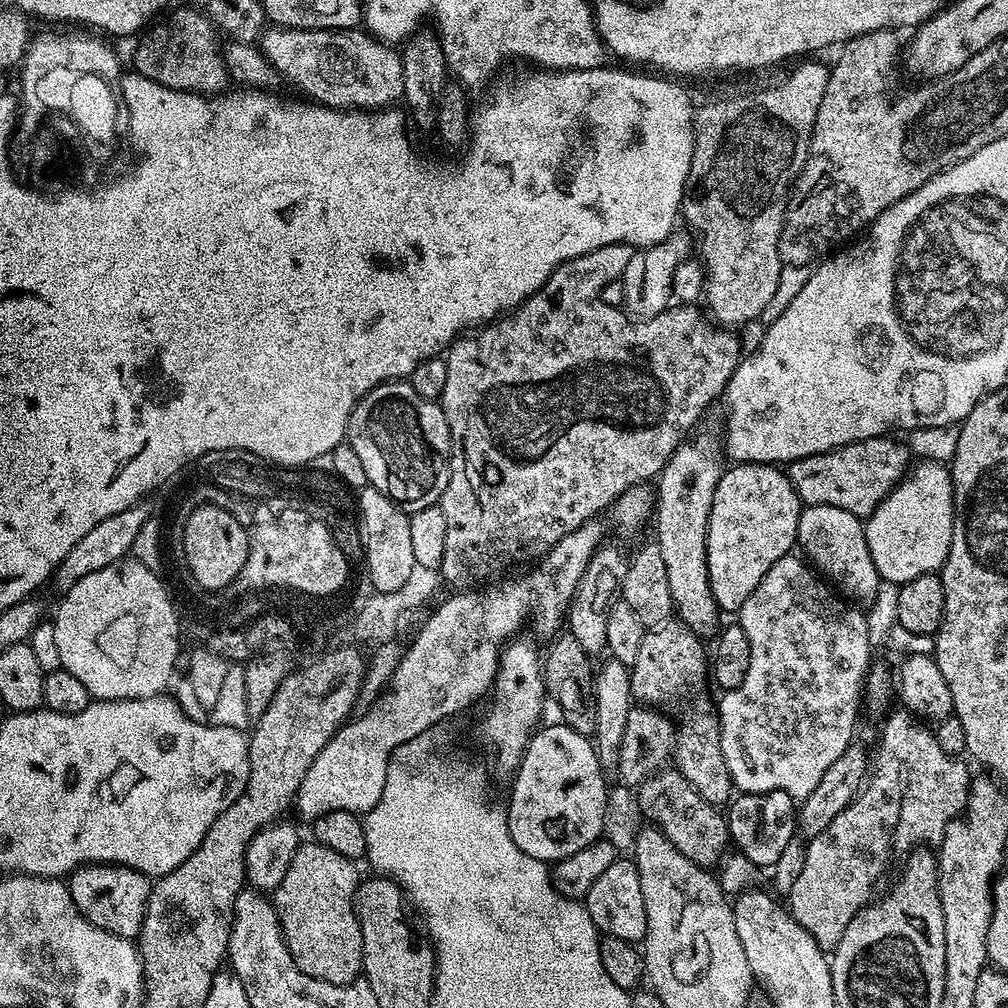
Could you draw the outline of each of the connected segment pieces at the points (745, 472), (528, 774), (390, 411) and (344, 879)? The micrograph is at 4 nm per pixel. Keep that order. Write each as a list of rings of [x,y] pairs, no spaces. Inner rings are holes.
[[[736,464],[721,475],[710,506],[706,538],[710,590],[721,610],[739,613],[758,582],[766,578],[766,570],[793,551],[801,511],[800,495],[788,481],[787,471],[779,467]]]
[[[563,722],[543,728],[533,732],[532,739],[528,741],[520,766],[514,773],[516,781],[512,784],[512,797],[506,803],[506,811],[508,833],[510,838],[514,838],[518,850],[530,854],[530,858],[555,862],[570,854],[578,854],[578,850],[601,839],[609,787],[604,786],[606,772],[600,767],[600,753],[585,733],[574,730]]]
[[[408,382],[371,388],[348,419],[346,444],[362,466],[368,484],[411,514],[433,507],[446,490],[452,459],[452,431],[439,403],[422,398]]]
[[[304,842],[297,848],[294,858],[290,858],[290,866],[286,866],[286,878],[282,878],[282,882],[275,890],[274,907],[276,917],[280,923],[280,933],[284,935],[284,945],[290,950],[298,970],[310,974],[310,978],[318,978],[322,982],[330,982],[331,984],[351,984],[353,980],[361,975],[364,966],[362,930],[360,929],[360,923],[356,921],[356,905],[354,901],[356,899],[356,889],[360,887],[362,873],[356,867],[357,865],[353,861],[346,859],[342,854],[334,854],[334,850],[330,850],[326,846],[315,842],[309,842],[309,844]]]

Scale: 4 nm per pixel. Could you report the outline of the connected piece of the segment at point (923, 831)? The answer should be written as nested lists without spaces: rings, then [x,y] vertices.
[[[899,710],[893,716],[885,715],[883,717],[884,725],[880,728],[880,745],[876,748],[876,758],[874,754],[874,767],[870,772],[870,779],[867,781],[866,787],[860,790],[856,798],[833,819],[828,826],[816,837],[807,841],[804,850],[804,865],[802,866],[802,874],[798,874],[798,882],[794,882],[791,892],[787,893],[786,900],[790,905],[792,917],[799,922],[807,932],[814,938],[814,942],[818,942],[818,946],[825,950],[831,950],[842,938],[842,930],[846,930],[846,926],[850,926],[850,922],[860,913],[860,909],[873,899],[872,891],[876,888],[876,883],[884,876],[884,871],[888,868],[888,859],[892,856],[892,831],[896,827],[904,828],[912,820],[912,828],[908,828],[904,832],[904,836],[908,840],[916,839],[916,842],[928,842],[924,840],[932,840],[938,842],[944,836],[944,828],[948,825],[949,820],[957,819],[968,807],[968,790],[970,787],[970,775],[968,776],[968,768],[963,763],[963,759],[955,756],[948,756],[946,750],[942,750],[942,746],[938,746],[938,738],[935,731],[923,719],[919,719],[907,710]]]

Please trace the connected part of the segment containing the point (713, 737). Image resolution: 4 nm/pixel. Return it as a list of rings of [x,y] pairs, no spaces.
[[[672,618],[669,619],[667,622],[658,625],[656,628],[649,628],[644,633],[644,637],[642,638],[642,646],[638,650],[638,658],[634,662],[634,666],[632,667],[631,674],[632,674],[632,694],[633,697],[641,705],[651,706],[653,709],[656,710],[667,710],[669,708],[671,715],[673,717],[676,716],[688,716],[685,718],[684,721],[680,724],[680,733],[675,733],[674,736],[674,764],[675,767],[680,771],[684,777],[688,781],[692,783],[694,786],[694,790],[698,790],[698,794],[702,797],[706,803],[714,804],[717,806],[724,806],[729,803],[733,799],[734,796],[734,789],[732,787],[732,779],[730,778],[730,770],[726,770],[726,760],[722,758],[722,746],[720,745],[720,717],[717,715],[715,711],[712,712],[704,712],[708,708],[708,704],[704,701],[704,679],[707,681],[710,676],[710,660],[709,657],[706,655],[706,648],[704,652],[704,644],[705,641],[701,639],[701,637],[697,636],[694,630],[690,630],[685,624],[681,624],[679,619]]]

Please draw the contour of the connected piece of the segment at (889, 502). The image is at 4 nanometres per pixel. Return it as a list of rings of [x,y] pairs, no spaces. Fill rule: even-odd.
[[[924,460],[905,475],[865,521],[864,533],[875,568],[885,583],[897,586],[937,573],[948,557],[953,536],[953,484],[951,471],[939,461]]]

